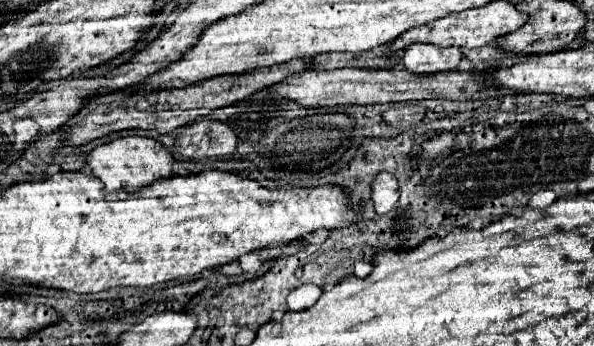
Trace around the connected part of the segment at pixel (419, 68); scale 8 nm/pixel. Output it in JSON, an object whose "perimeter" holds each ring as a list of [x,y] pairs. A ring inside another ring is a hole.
{"perimeter":[[[413,43],[413,47],[405,47],[401,55],[405,69],[419,75],[453,71],[459,59],[459,47],[433,47],[431,43]]]}

